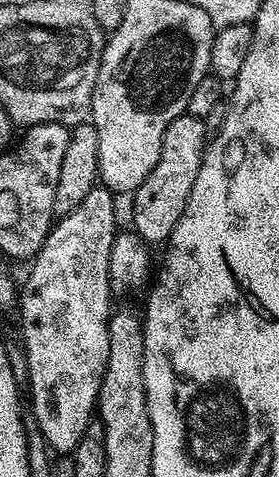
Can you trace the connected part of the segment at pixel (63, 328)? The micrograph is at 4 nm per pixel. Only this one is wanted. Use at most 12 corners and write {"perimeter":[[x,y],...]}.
{"perimeter":[[115,194],[53,222],[20,289],[32,412],[73,454],[108,363]]}

